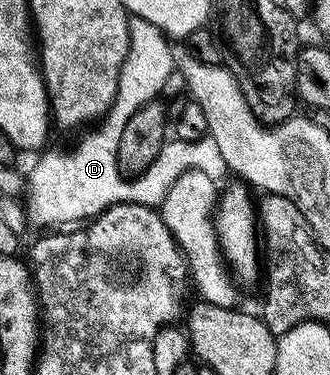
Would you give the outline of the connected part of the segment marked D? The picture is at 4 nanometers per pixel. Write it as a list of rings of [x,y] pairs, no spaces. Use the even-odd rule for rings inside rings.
[[[138,18],[131,20],[129,54],[125,54],[125,62],[121,66],[117,94],[111,109],[98,121],[97,127],[91,130],[96,132],[89,133],[72,152],[44,151],[35,169],[26,173],[25,192],[31,195],[29,220],[32,225],[75,226],[90,221],[114,204],[160,207],[173,183],[189,169],[201,170],[216,182],[222,181],[225,174],[228,175],[225,158],[209,134],[197,140],[171,138],[164,141],[154,162],[139,175],[128,178],[119,167],[119,143],[125,131],[125,122],[129,122],[129,118],[133,118],[133,114],[141,110],[145,102],[160,95],[170,72],[176,69],[175,53],[172,45],[167,44],[170,44],[168,37],[164,36],[160,28],[153,26],[153,22]]]

